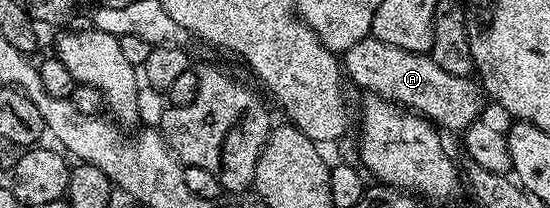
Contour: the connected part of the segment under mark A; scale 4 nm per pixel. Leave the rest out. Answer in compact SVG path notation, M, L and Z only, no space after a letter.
M367 37L344 53L344 71L349 82L351 79L356 86L363 87L363 92L399 103L415 115L422 115L430 120L435 128L443 132L462 133L467 127L479 122L481 115L478 114L482 111L482 99L484 100L481 86L473 78L444 73L444 69L440 69L440 65L436 65L429 54L396 49L396 45Z

